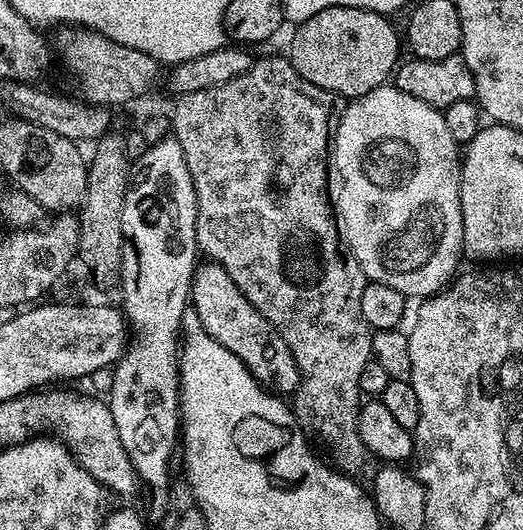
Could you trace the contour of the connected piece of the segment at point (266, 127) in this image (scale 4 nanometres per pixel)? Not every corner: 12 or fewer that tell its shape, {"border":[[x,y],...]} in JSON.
{"border":[[288,57],[171,110],[197,249],[287,340],[356,475],[373,357],[329,202],[334,95]]}

